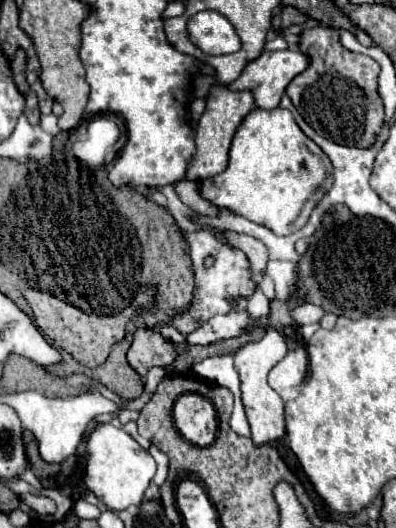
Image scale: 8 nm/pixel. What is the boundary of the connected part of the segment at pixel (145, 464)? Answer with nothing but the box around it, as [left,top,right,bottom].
[84,422,156,510]

